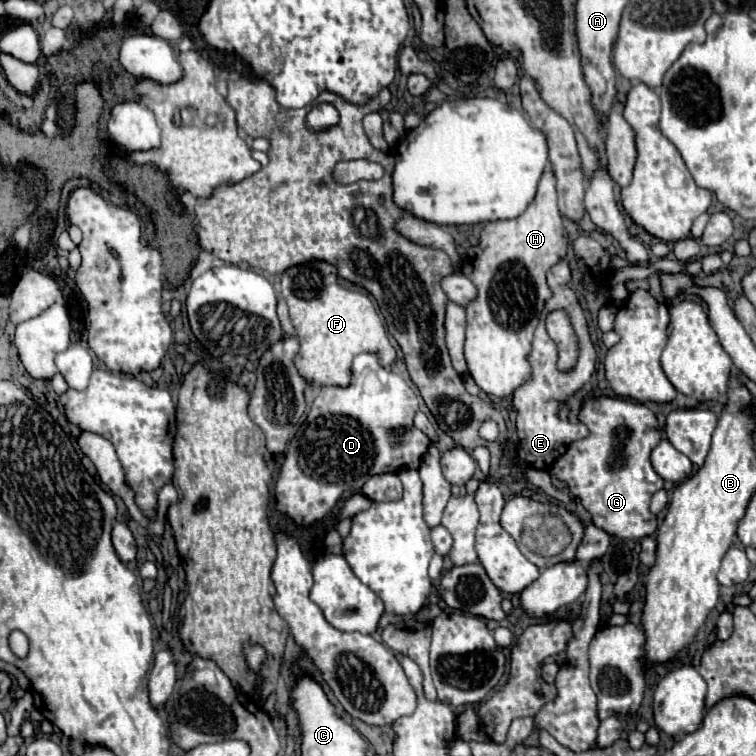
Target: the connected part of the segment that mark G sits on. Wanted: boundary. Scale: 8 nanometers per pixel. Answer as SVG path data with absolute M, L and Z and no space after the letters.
M600 396L600 398L590 398L582 404L578 420L582 424L588 426L588 430L592 432L592 436L572 442L568 446L568 450L552 464L550 474L562 482L568 484L570 492L582 500L582 506L590 512L592 522L606 530L612 536L618 538L630 538L630 540L638 540L638 538L646 538L650 534L656 532L656 516L650 514L648 504L654 492L658 492L664 484L664 480L654 472L652 464L650 464L650 452L652 448L660 442L660 432L656 426L656 416L650 408L646 408L644 404L636 404L624 398L608 398L608 396Z

